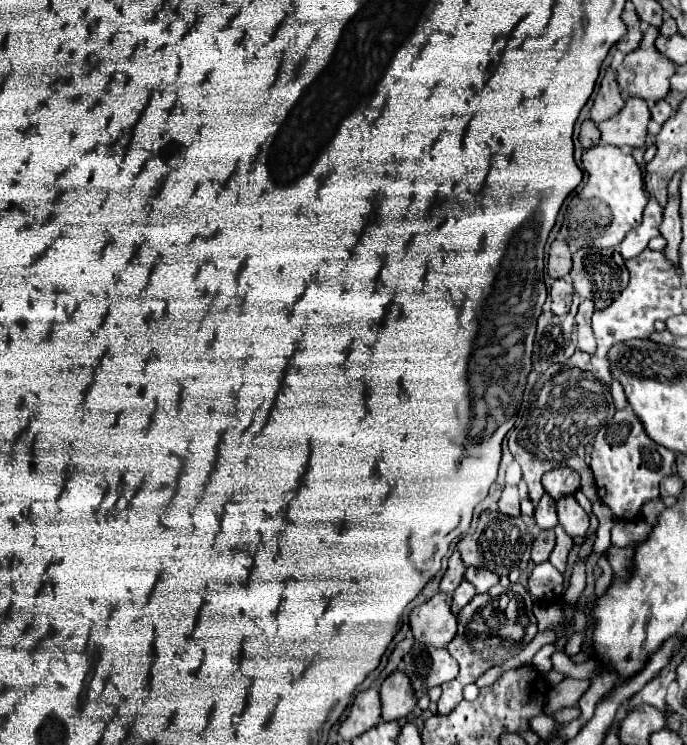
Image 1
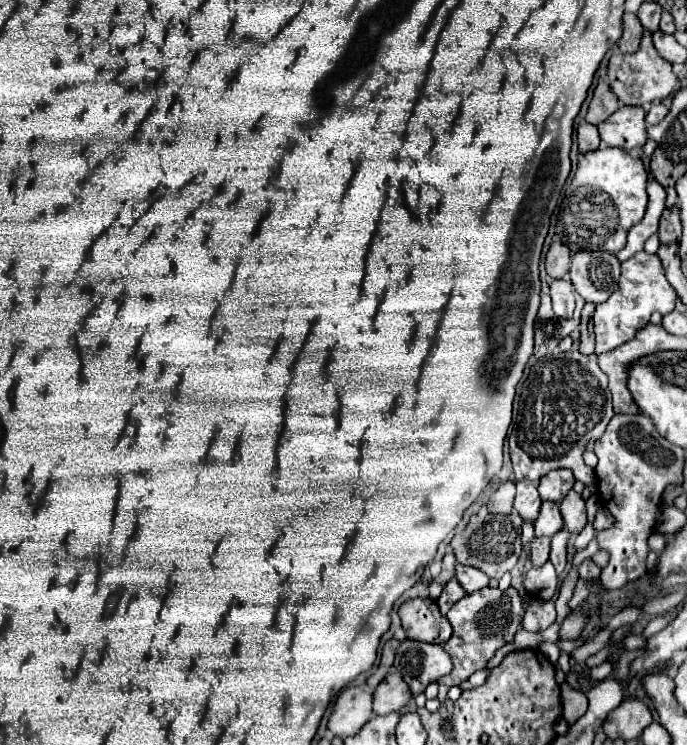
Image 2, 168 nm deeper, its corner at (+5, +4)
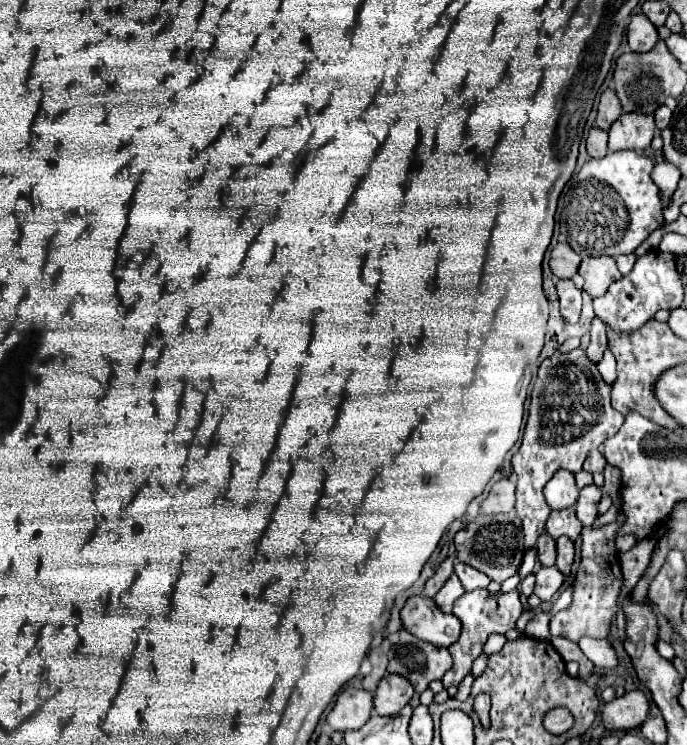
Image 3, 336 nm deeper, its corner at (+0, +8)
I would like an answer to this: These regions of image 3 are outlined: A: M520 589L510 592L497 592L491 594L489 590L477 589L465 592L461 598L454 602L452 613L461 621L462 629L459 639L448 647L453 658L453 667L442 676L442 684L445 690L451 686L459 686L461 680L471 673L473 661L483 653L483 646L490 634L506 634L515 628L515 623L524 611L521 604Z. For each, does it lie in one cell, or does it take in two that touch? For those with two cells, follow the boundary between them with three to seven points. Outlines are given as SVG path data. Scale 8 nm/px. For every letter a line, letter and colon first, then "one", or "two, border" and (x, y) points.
A: one

